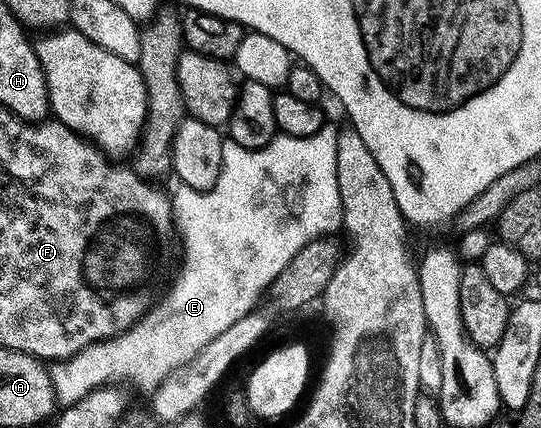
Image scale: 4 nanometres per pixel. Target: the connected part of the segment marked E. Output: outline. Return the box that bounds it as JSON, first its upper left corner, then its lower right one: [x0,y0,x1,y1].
[49,123,341,406]

